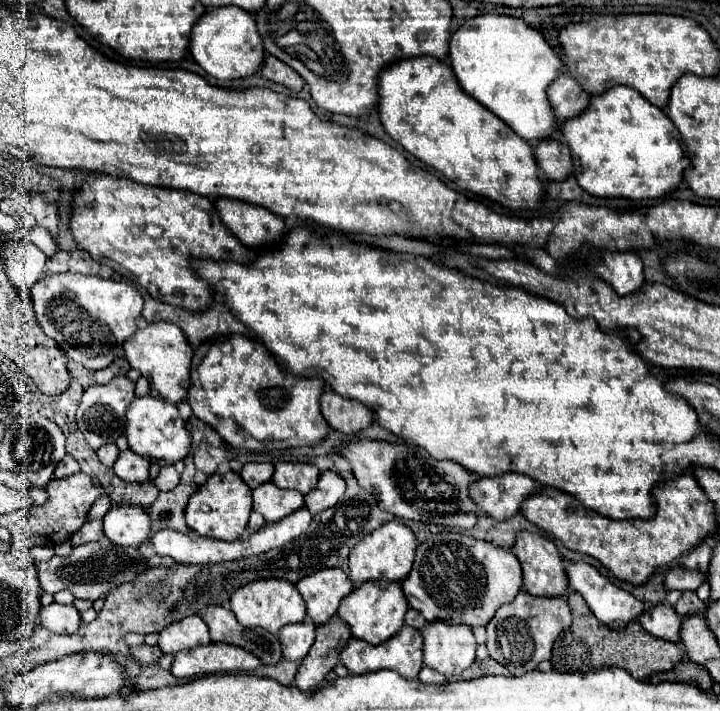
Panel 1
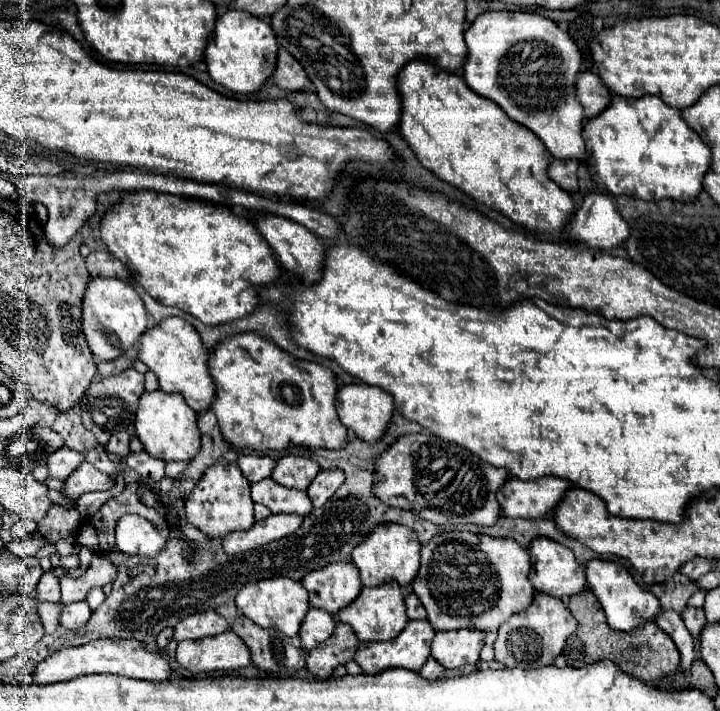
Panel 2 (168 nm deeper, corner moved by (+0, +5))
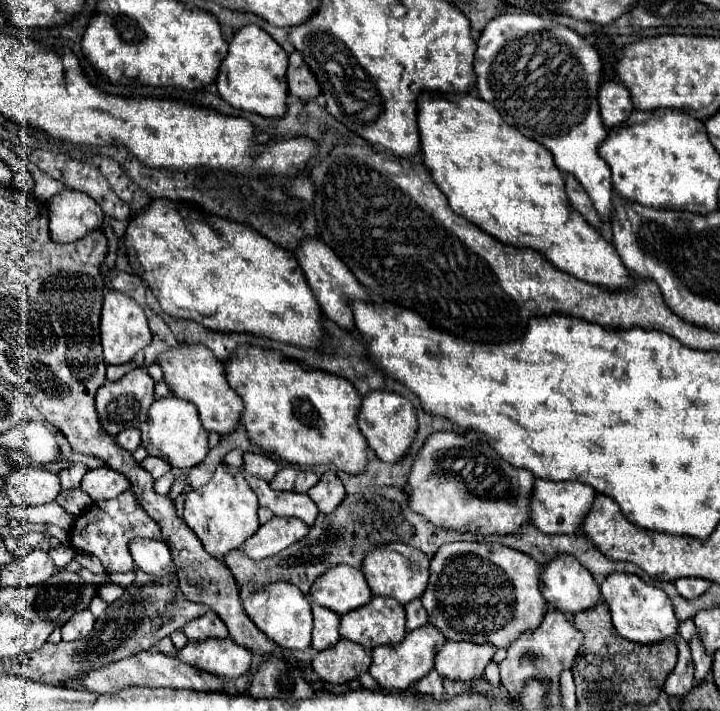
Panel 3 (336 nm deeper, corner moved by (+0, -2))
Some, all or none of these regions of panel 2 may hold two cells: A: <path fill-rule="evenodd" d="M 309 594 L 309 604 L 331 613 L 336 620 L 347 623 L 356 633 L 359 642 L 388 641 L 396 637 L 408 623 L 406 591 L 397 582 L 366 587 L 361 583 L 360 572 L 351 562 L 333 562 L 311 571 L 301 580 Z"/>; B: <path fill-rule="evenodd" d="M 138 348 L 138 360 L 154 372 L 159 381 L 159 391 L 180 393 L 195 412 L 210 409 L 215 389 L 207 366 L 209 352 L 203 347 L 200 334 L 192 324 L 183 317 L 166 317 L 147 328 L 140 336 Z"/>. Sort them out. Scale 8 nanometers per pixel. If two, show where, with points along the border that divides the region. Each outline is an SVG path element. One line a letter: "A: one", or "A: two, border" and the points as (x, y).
A: two, border (362, 585), (353, 600), (346, 604), (336, 616)
B: one

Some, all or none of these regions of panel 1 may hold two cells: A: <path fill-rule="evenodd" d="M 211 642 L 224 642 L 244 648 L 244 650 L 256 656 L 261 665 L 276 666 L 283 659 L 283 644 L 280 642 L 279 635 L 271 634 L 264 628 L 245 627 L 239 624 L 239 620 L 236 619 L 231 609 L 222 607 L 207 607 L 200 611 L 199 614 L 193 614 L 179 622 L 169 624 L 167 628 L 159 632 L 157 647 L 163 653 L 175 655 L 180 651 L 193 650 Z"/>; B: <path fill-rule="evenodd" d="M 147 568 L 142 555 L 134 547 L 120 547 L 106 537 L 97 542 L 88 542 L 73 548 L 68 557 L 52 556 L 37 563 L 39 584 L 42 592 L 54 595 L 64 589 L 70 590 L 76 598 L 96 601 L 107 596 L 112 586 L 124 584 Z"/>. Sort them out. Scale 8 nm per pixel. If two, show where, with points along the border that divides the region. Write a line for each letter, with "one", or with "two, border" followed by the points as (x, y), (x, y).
A: two, border (199, 614), (208, 628), (211, 641)
B: one

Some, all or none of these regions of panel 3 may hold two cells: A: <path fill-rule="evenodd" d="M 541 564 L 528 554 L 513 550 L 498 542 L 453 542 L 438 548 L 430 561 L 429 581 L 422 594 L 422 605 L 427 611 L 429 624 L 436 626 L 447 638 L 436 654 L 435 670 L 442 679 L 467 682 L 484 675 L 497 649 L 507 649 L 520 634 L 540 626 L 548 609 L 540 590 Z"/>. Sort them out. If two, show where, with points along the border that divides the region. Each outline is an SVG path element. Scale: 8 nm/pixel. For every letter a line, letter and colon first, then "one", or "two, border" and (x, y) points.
A: two, border (447, 641), (462, 640), (479, 644), (490, 643), (496, 649)

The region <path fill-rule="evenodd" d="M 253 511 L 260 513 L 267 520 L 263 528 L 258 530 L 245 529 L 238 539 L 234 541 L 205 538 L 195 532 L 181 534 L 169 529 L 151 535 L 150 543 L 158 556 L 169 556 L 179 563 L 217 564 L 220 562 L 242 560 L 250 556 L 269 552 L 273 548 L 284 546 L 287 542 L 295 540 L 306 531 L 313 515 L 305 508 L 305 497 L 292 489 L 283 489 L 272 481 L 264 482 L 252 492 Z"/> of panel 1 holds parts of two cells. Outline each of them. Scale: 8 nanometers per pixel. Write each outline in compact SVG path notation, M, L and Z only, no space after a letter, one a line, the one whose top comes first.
M272 481L264 482L252 492L253 511L260 513L267 521L275 521L293 514L305 507L305 497L292 489L283 489Z
M302 507L301 510L296 510L293 514L289 514L289 516L285 516L285 518L280 520L267 521L265 526L258 530L245 529L243 534L234 541L205 538L197 535L195 532L181 534L181 532L165 529L151 535L150 543L153 545L153 549L158 556L169 556L179 563L217 564L226 561L242 560L243 558L263 554L263 552L269 552L273 548L279 548L287 542L295 540L308 529L312 517L313 515L310 515L309 510Z

